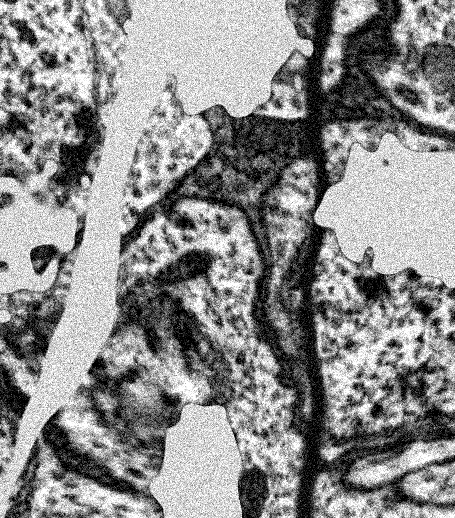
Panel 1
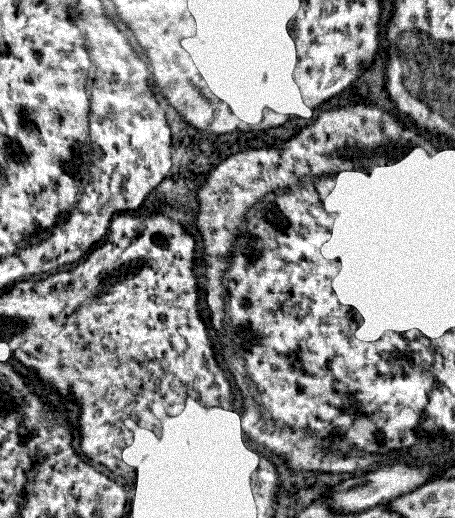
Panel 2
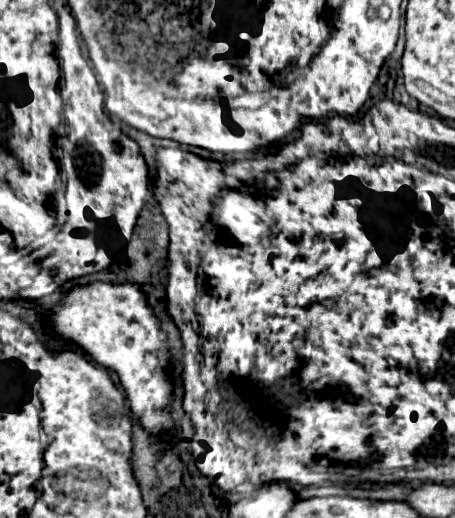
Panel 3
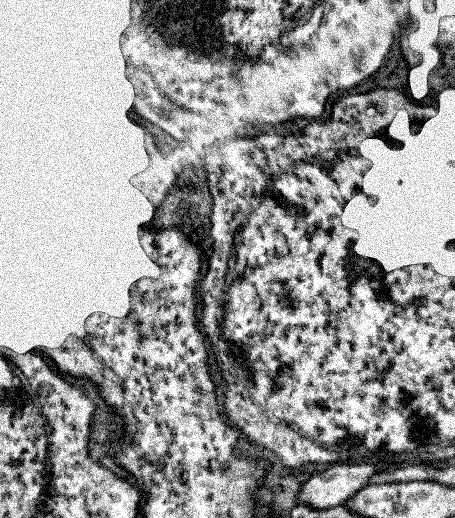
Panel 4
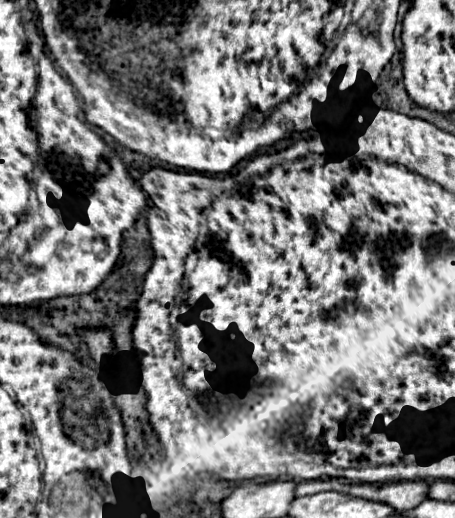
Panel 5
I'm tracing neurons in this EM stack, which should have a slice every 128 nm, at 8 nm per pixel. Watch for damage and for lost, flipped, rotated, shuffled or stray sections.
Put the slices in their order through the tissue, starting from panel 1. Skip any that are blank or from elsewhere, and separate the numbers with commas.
1, 2, 4, 3, 5

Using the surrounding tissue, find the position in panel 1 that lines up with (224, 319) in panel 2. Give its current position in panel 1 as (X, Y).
(265, 334)

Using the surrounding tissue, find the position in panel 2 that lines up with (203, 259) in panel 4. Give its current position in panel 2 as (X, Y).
(184, 259)

